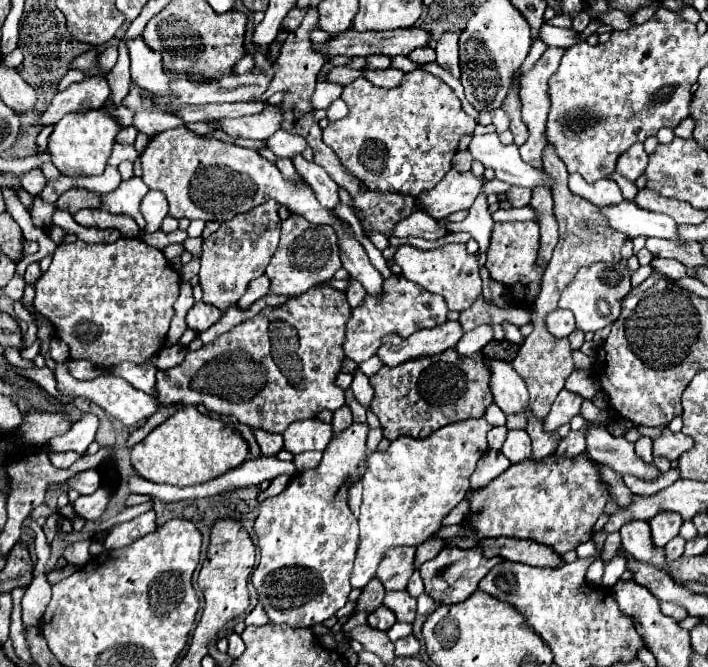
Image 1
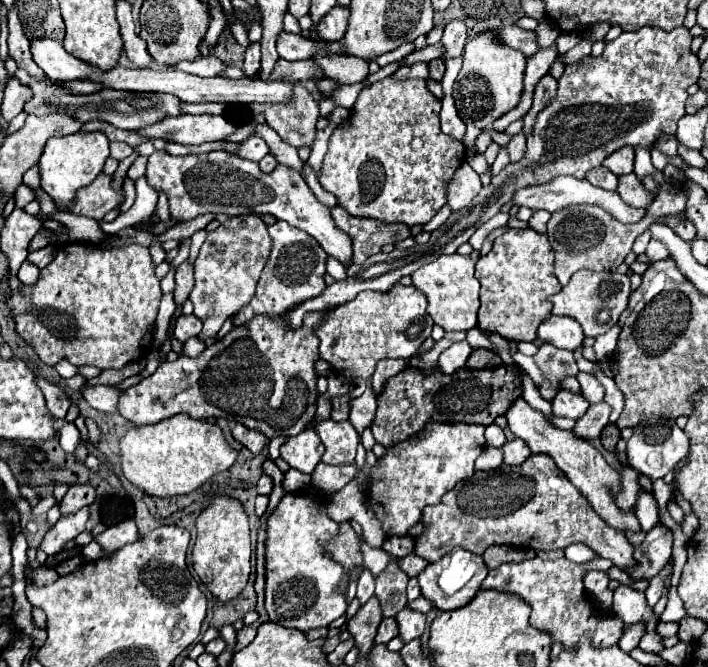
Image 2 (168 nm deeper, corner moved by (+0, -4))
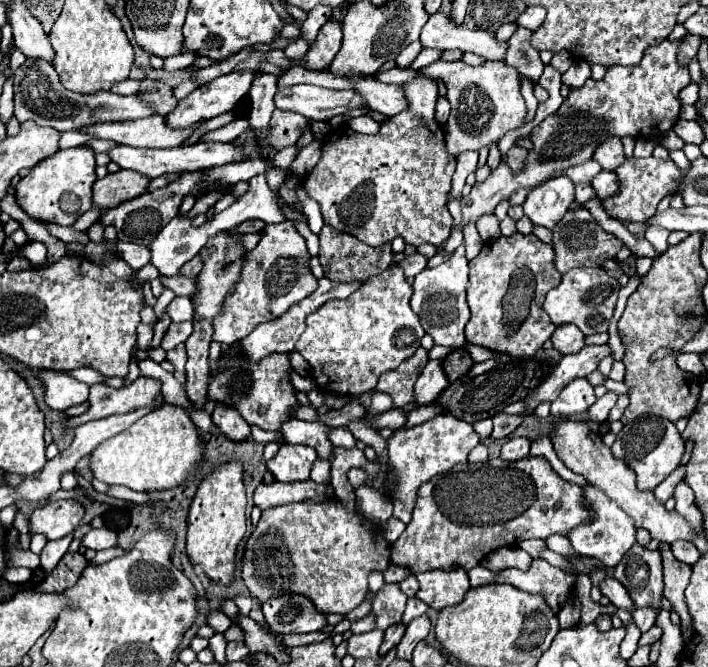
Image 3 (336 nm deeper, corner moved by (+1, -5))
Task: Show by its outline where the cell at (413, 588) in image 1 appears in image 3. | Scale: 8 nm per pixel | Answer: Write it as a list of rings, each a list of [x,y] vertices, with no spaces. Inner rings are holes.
[[[409,575],[407,579],[403,579],[403,581],[399,583],[399,587],[401,587],[401,591],[403,591],[407,597],[415,597],[415,593],[417,593],[417,589],[419,589],[419,583],[417,583],[415,575]]]

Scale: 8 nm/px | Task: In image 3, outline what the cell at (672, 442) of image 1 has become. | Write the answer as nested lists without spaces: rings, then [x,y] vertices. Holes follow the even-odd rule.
[[[641,415],[635,421],[623,425],[621,433],[611,445],[611,453],[613,457],[625,461],[635,471],[637,489],[653,491],[681,463],[681,455],[685,453],[685,441],[681,439],[679,431],[671,421],[653,415]]]

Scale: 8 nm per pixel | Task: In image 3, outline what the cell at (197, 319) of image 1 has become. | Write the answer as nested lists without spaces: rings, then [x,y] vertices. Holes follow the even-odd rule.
[[[183,321],[183,323],[171,323],[163,335],[163,341],[161,341],[161,347],[165,351],[169,349],[175,349],[179,343],[183,343],[193,331],[193,323],[191,321]]]

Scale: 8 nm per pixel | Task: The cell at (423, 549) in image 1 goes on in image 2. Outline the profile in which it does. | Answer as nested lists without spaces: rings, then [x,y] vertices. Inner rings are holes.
[[[408,554],[408,556],[404,556],[404,558],[400,560],[400,568],[402,568],[406,574],[410,574],[410,576],[418,576],[426,566],[428,566],[428,560],[424,560],[424,558],[418,556],[418,554]]]

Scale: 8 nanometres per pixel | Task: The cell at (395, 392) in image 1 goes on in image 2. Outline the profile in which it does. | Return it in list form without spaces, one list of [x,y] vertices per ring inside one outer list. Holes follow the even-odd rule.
[[[498,366],[498,368],[490,368],[490,370],[468,370],[468,368],[460,368],[454,374],[440,374],[438,368],[434,368],[432,372],[422,372],[422,370],[402,370],[400,374],[392,376],[386,384],[384,390],[378,396],[378,410],[376,410],[376,418],[372,422],[372,434],[376,438],[378,444],[390,448],[398,442],[404,442],[412,436],[416,436],[418,432],[424,430],[424,426],[428,422],[466,422],[466,424],[492,424],[496,416],[502,416],[508,406],[522,394],[522,386],[518,380],[518,374],[512,366]]]

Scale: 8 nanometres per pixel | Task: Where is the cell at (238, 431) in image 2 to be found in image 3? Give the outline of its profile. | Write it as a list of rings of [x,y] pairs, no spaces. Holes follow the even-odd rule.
[[[217,403],[215,409],[213,409],[211,419],[221,429],[221,433],[225,437],[229,437],[231,441],[245,441],[251,435],[249,425],[239,415],[239,411],[233,409],[233,407],[223,407],[221,403]]]

